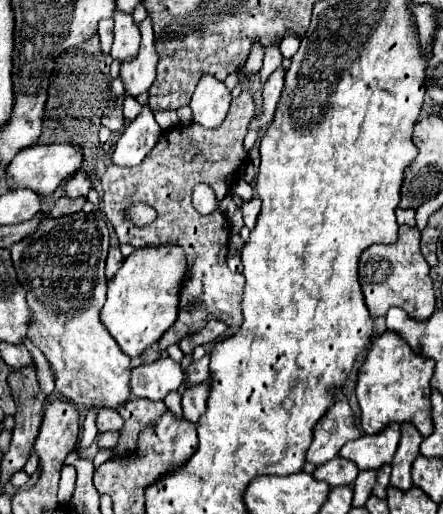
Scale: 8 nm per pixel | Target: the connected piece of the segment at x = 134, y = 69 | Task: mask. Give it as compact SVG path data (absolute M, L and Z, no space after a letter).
M147 16L139 24L139 28L141 28L141 46L139 46L137 56L133 60L125 60L121 64L121 78L123 78L127 94L131 94L131 96L137 96L137 94L149 90L149 86L155 80L155 66L157 66L151 18Z

